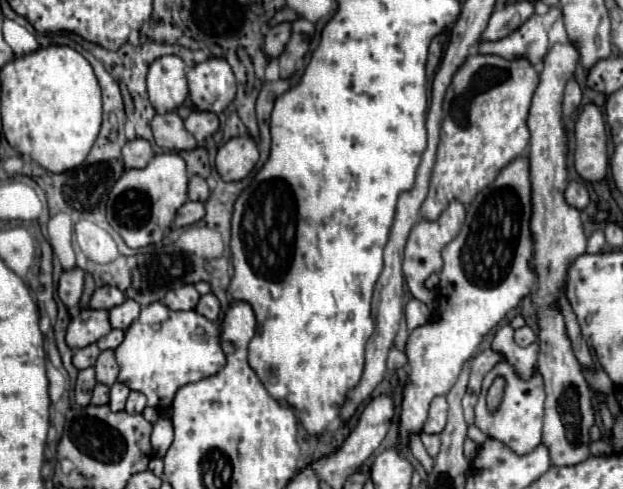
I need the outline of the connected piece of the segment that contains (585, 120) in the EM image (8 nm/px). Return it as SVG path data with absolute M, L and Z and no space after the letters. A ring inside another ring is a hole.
M585 105L575 125L575 169L585 181L601 181L607 175L607 133L601 111Z

